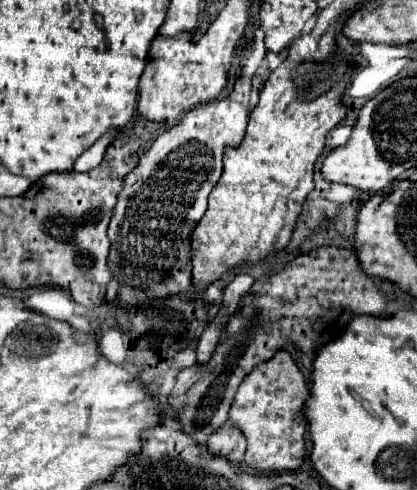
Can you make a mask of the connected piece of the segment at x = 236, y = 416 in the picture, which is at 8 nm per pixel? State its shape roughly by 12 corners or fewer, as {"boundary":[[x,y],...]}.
{"boundary":[[280,349],[242,381],[228,419],[244,465],[304,461],[304,373]]}

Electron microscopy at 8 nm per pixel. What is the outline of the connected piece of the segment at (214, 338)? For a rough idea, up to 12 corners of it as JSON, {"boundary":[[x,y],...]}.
{"boundary":[[208,323],[196,347],[198,365],[206,365],[218,347],[226,323]]}

